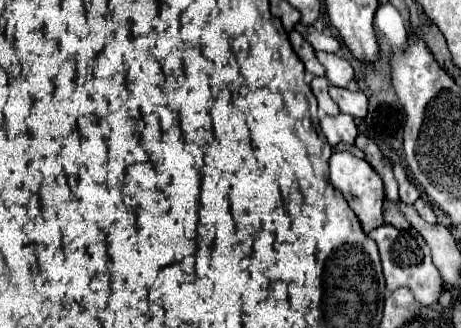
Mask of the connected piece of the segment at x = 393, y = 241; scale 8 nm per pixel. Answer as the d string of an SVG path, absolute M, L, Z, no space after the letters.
M382 225L382 227L372 229L368 233L368 237L378 243L388 291L394 291L398 287L408 287L416 295L416 301L420 301L424 305L438 303L438 299L444 291L444 281L442 281L440 271L432 263L428 243L422 239L422 235L416 229L412 229L412 227L410 229L396 229L392 225Z

